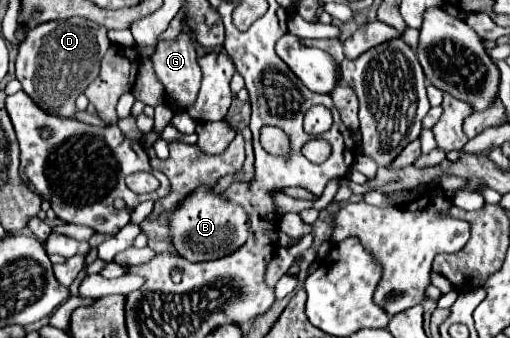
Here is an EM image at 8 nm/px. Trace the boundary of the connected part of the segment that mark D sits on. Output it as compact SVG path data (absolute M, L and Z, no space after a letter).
M71 17L61 21L43 23L25 33L17 55L17 79L23 91L49 115L73 117L77 107L75 99L85 93L87 85L99 75L99 63L111 47L107 29L91 23L89 19Z

